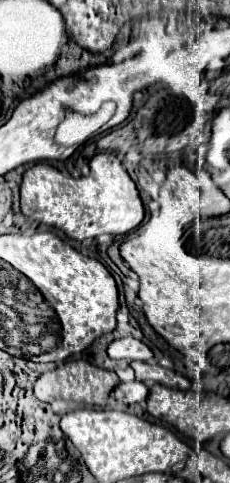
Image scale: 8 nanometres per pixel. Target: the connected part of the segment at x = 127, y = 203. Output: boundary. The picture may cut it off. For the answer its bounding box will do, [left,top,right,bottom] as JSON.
[21,152,145,240]

